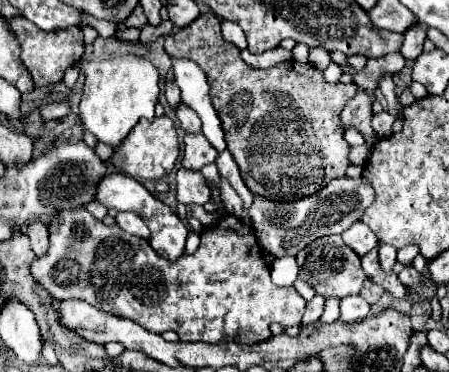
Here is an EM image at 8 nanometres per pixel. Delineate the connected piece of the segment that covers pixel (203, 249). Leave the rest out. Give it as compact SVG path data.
M77 209L77 213L61 213L61 217L51 221L49 233L49 253L33 261L33 277L37 277L37 281L41 281L41 285L55 299L83 299L97 309L133 319L151 333L175 331L181 341L235 341L251 345L271 337L269 325L273 321L285 329L299 325L305 311L305 299L295 291L295 287L273 285L269 265L263 259L263 251L257 245L253 229L233 215L223 215L215 227L205 229L201 233L199 249L193 255L179 257L177 261L157 257L147 239L129 235L117 225L107 227L87 209Z

